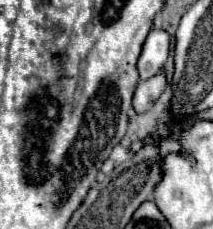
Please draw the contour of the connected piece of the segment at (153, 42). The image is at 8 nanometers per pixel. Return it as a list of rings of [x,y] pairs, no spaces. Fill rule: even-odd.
[[[151,30],[147,34],[141,56],[137,60],[137,70],[141,80],[151,78],[159,68],[163,68],[169,56],[169,42],[171,42],[171,36],[167,30]]]

